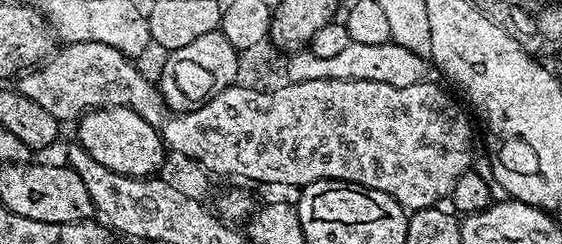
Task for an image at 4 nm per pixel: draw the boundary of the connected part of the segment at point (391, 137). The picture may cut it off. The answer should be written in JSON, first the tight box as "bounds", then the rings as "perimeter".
{"bounds":[16,43,473,213],"perimeter":[[[70,43],[61,48],[47,66],[21,76],[16,89],[42,105],[50,117],[61,121],[79,120],[81,115],[98,107],[129,107],[138,113],[138,117],[158,128],[161,139],[171,150],[173,147],[178,154],[201,163],[216,175],[237,175],[240,179],[253,179],[256,183],[277,183],[280,187],[295,189],[306,188],[323,179],[337,179],[378,189],[394,197],[398,205],[411,213],[447,200],[458,177],[465,175],[473,166],[469,112],[463,106],[460,108],[432,81],[395,87],[382,81],[323,79],[290,83],[278,92],[254,92],[233,85],[193,111],[166,114],[159,86],[153,80],[151,83],[136,68],[137,64],[118,49],[101,43]]]}

